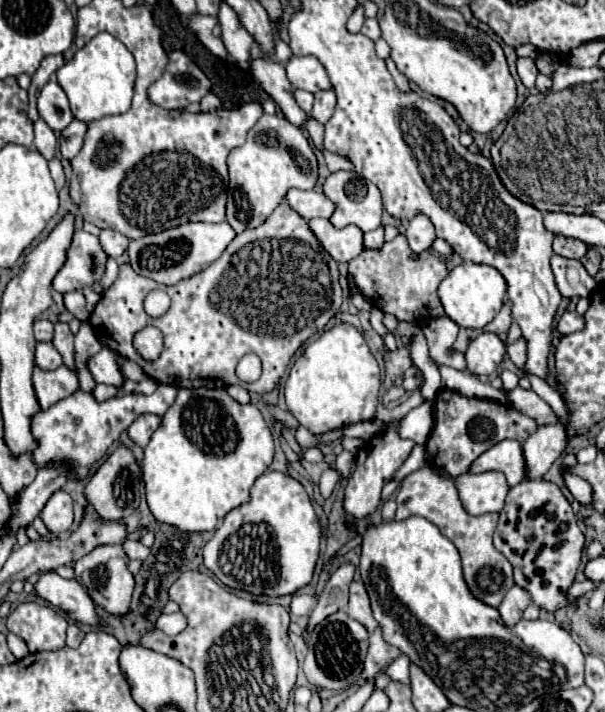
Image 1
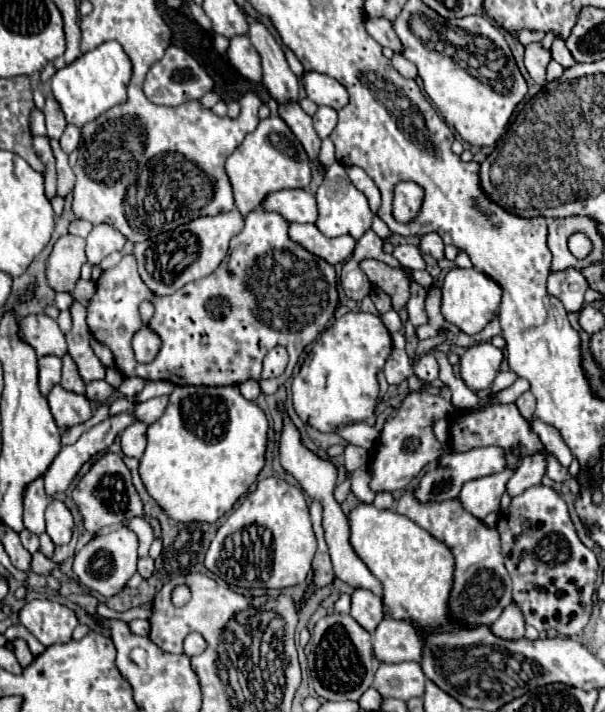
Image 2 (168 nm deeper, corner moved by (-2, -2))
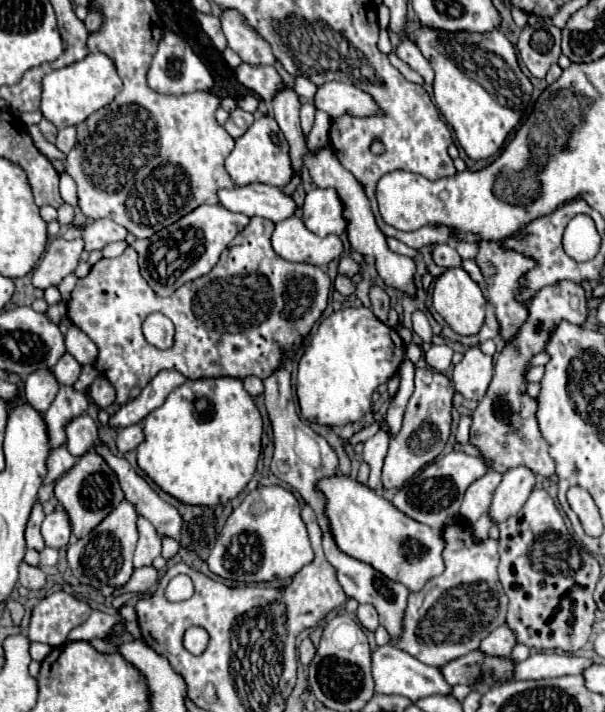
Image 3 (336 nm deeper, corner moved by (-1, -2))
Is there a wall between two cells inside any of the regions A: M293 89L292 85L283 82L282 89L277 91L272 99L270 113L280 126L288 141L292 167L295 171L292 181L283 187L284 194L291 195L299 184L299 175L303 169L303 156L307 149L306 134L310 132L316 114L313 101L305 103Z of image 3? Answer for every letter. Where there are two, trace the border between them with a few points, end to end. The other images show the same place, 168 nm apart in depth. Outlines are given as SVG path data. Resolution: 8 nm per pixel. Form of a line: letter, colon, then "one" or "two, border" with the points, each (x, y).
A: two, border (302, 103), (299, 108), (298, 117), (300, 130), (305, 135)

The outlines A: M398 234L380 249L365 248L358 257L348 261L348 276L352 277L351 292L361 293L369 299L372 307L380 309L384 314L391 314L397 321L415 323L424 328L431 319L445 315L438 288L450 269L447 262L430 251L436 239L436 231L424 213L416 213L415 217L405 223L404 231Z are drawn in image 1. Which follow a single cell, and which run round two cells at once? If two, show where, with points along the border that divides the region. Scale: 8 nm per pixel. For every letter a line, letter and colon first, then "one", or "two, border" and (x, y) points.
A: two, border (403, 231), (407, 244), (413, 250), (417, 252), (429, 250)

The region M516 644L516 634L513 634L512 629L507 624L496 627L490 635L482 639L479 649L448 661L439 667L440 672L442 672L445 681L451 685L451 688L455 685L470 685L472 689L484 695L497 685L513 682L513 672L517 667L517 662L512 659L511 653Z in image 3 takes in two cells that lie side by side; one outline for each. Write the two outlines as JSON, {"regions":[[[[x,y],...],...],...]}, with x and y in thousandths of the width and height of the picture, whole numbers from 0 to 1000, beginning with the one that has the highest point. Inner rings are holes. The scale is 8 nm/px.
{"regions":[[[[835,876],[828,881],[820,881],[810,892],[797,897],[792,912],[802,920],[820,920],[831,924],[845,921],[846,912],[853,904],[853,890],[848,890],[846,883]]],[[[787,912],[772,920],[747,926],[727,938],[736,956],[745,962],[777,962],[800,976],[821,962],[848,958],[855,930],[846,921],[802,920]]]]}

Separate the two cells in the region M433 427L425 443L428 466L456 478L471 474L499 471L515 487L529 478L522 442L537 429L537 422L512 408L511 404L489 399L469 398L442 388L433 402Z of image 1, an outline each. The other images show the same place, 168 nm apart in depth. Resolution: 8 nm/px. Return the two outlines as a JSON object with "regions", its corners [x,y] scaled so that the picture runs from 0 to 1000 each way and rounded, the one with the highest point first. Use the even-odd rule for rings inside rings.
{"regions":[[[[731,545],[716,565],[716,600],[702,622],[707,654],[754,671],[777,663],[782,647],[828,619],[866,621],[888,603],[888,593],[846,573],[845,567],[808,560],[775,559]]],[[[828,619],[788,642],[777,656],[779,666],[825,662],[838,671],[841,684],[851,684],[874,671],[863,621]]]]}

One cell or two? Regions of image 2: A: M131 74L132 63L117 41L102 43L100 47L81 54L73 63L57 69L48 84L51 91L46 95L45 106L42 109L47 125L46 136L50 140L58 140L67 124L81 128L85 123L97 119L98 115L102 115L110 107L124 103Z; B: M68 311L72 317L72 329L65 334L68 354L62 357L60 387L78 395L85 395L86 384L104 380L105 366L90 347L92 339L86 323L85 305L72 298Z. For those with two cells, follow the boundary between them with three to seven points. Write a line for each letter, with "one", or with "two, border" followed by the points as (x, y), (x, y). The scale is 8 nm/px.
A: two, border (50, 93), (60, 108), (68, 123)
B: two, border (68, 353), (69, 359), (76, 367), (78, 375), (86, 383)

